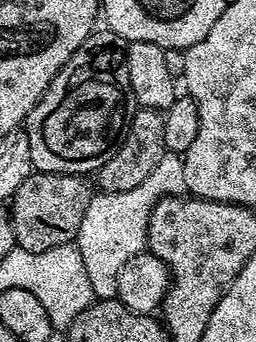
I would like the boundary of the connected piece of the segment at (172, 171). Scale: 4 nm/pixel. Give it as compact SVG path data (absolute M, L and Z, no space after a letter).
M165 152L158 165L150 172L149 177L136 186L134 190L124 192L98 192L88 201L84 208L82 222L76 235L76 245L82 254L83 265L86 266L87 277L93 295L97 299L113 299L117 292L117 278L122 266L140 251L147 247L149 215L152 208L165 196L181 196L187 193L184 161L177 153Z

